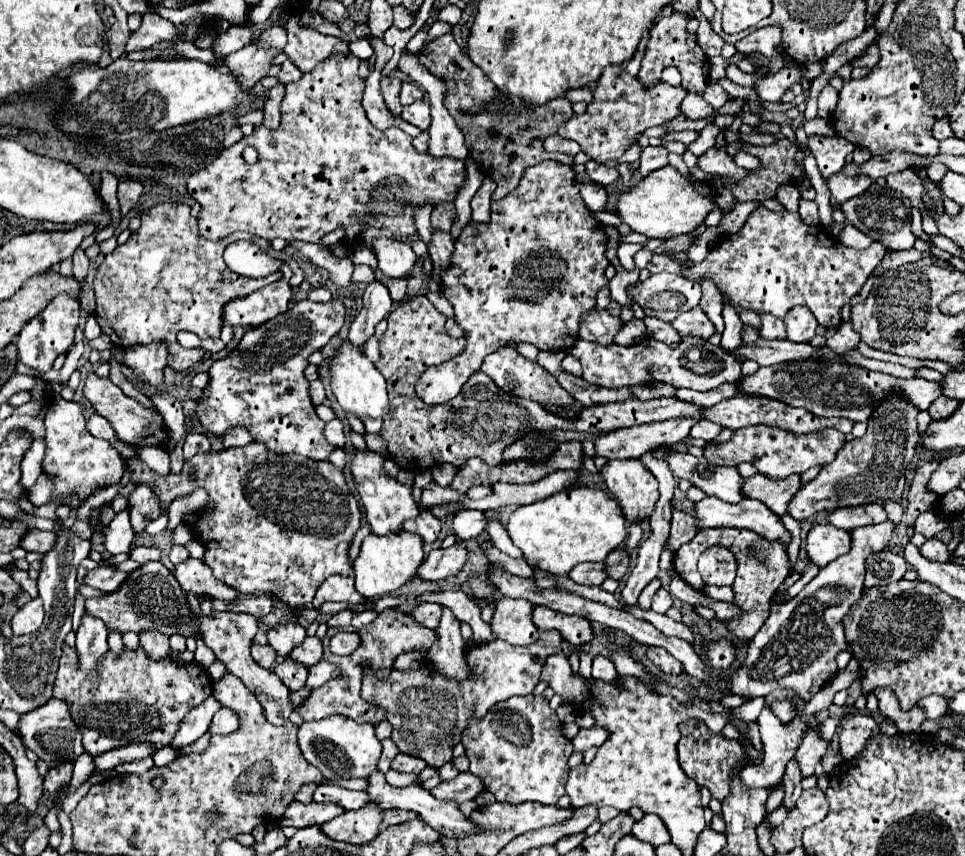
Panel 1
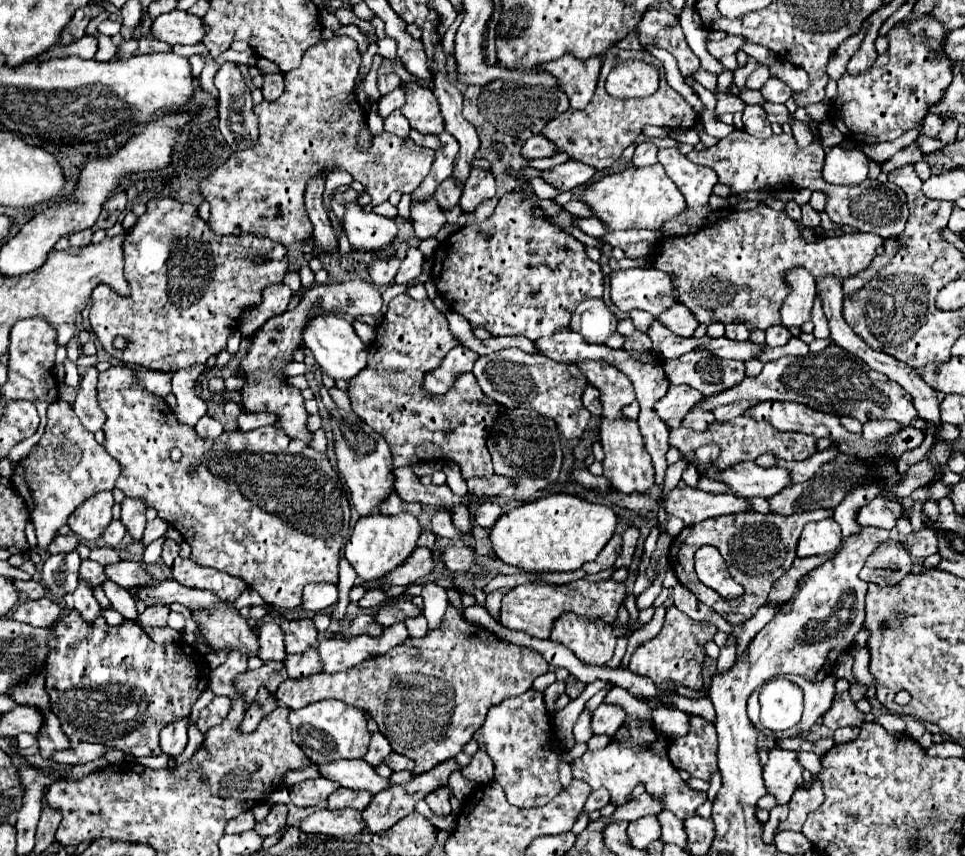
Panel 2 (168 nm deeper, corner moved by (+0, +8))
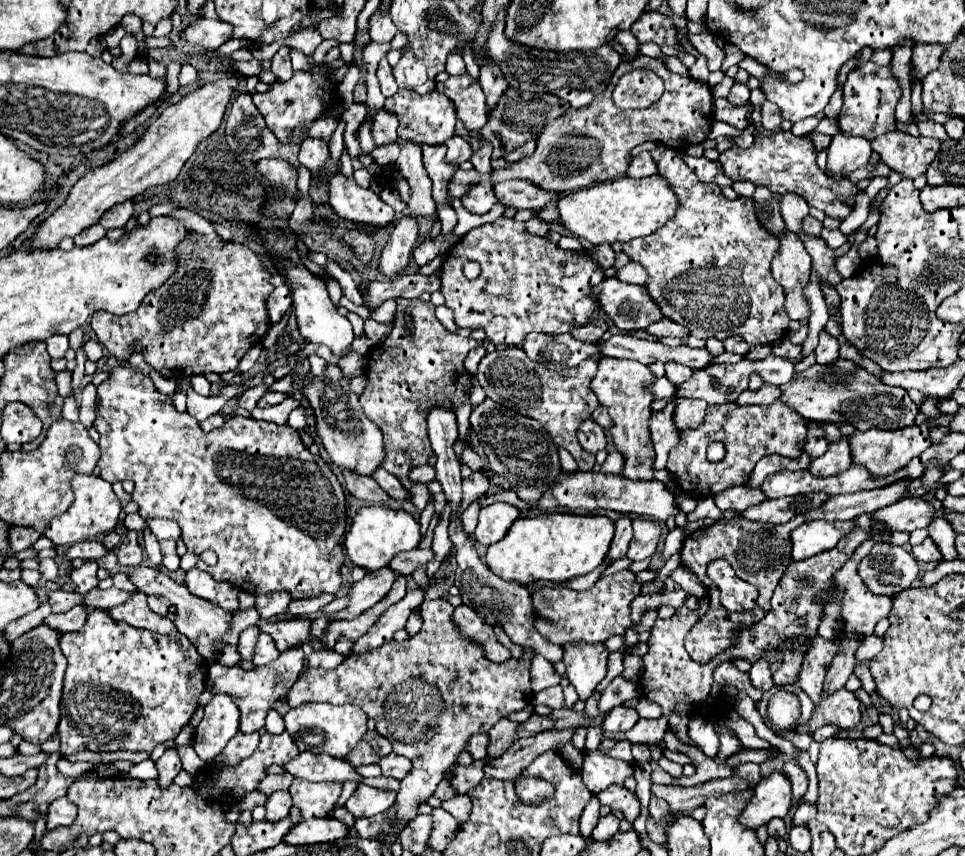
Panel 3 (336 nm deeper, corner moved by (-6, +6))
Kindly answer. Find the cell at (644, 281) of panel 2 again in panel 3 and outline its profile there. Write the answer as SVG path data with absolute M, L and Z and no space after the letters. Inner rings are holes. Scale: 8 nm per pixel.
M607 277L599 287L595 287L595 297L599 299L601 309L623 331L645 329L663 317L645 285L623 283L617 277Z

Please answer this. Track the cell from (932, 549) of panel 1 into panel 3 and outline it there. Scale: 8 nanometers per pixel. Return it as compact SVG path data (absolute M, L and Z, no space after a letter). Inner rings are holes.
M927 537L923 543L913 547L913 557L917 561L923 561L923 563L939 563L941 561L941 555L939 555L931 537Z

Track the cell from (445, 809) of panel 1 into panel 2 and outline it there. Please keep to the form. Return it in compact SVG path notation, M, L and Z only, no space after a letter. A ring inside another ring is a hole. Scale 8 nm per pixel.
M363 759L355 761L331 761L325 765L317 765L321 777L339 783L341 787L355 789L355 791L369 791L371 795L389 787L389 779L383 779L375 773L371 765Z

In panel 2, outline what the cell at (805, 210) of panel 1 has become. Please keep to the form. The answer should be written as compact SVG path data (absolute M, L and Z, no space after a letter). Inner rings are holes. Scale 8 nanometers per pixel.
M803 205L803 207L801 207L801 213L803 213L801 223L803 223L805 227L817 227L817 225L819 225L819 213L817 213L811 205Z

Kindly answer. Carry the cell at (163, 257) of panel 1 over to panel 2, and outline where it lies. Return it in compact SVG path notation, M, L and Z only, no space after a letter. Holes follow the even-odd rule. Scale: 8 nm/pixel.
M151 199L147 203L147 211L139 217L139 221L135 223L135 227L129 231L127 239L125 239L125 277L129 279L129 285L131 285L131 297L119 297L115 291L111 291L107 285L99 285L93 295L91 295L91 313L89 313L89 321L91 321L91 331L93 335L97 337L97 341L103 345L103 349L123 361L123 363L131 363L131 365L139 365L139 367L145 367L145 369L153 369L153 371L163 371L163 373L175 373L177 369L185 369L185 367L191 367L195 363L207 363L209 357L213 355L219 355L225 347L227 347L227 337L239 327L239 317L243 311L251 309L251 307L257 307L261 303L261 291L267 287L267 285L273 285L273 283L281 283L283 281L283 275L287 273L287 251L285 247L281 247L279 243L271 241L271 239L265 239L265 237L257 237L257 235L217 235L213 233L213 229L199 217L197 213L197 207L195 205L189 205L189 203L179 203L175 199ZM261 255L265 261L261 265L253 263L253 259ZM117 335L123 335L123 337L129 337L129 345L125 351L117 351L113 347L113 339Z

